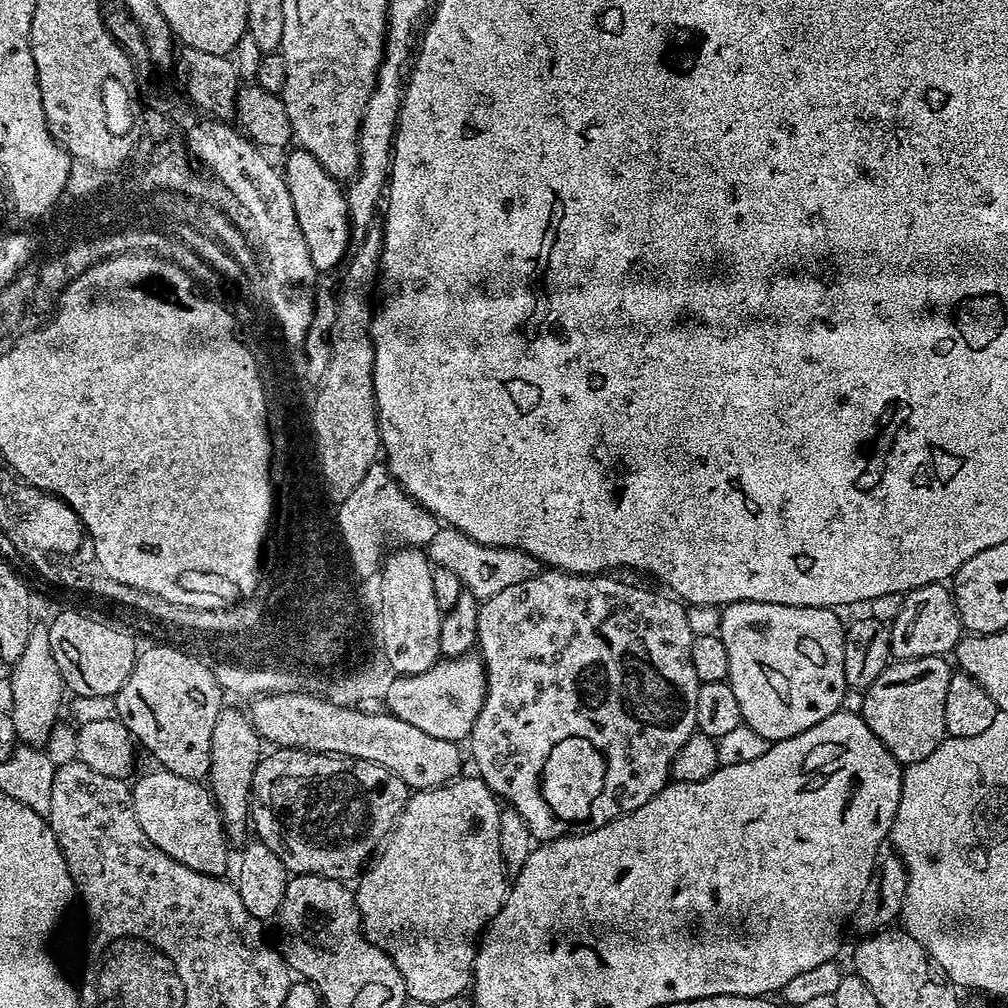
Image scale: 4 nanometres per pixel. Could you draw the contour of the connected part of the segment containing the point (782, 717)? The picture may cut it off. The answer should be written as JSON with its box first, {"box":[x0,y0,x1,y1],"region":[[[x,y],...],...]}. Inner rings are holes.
{"box":[718,602,846,742],"region":[[[734,602],[723,605],[720,616],[720,629],[718,635],[726,646],[726,654],[730,654],[730,670],[726,683],[734,690],[734,698],[738,698],[738,710],[743,723],[750,726],[750,730],[762,734],[770,742],[794,738],[794,734],[802,734],[810,730],[810,726],[818,726],[822,718],[830,718],[830,714],[841,711],[844,703],[846,685],[844,671],[842,670],[842,646],[844,645],[845,621],[836,617],[837,613],[831,608],[819,608],[818,606],[782,606],[778,602]]]}

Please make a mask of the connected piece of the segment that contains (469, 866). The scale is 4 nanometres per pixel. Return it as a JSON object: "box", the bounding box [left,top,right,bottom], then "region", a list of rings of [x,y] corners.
{"box":[354,775,510,1002],"region":[[[461,775],[439,788],[413,791],[396,827],[375,859],[365,867],[354,888],[364,930],[402,974],[409,1001],[446,1002],[450,998],[461,998],[469,991],[478,941],[503,906],[510,887],[502,850],[498,850],[501,805],[486,782],[479,775],[471,775]]]}

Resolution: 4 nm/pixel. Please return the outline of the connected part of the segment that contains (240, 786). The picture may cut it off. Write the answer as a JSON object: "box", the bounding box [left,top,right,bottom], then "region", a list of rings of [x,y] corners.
{"box":[206,707,262,842],"region":[[[221,707],[218,722],[214,722],[212,757],[206,780],[210,785],[212,799],[220,809],[220,820],[224,824],[225,833],[232,842],[242,839],[250,832],[252,779],[262,755],[260,744],[262,745],[262,737],[256,733],[247,711],[239,712],[236,708]]]}

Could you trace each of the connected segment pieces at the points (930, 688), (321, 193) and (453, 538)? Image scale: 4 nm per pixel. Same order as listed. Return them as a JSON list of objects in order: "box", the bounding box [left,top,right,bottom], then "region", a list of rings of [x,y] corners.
[{"box":[863,656,953,766],"region":[[[942,656],[896,660],[874,678],[869,688],[863,689],[866,726],[874,730],[878,742],[902,766],[922,762],[946,738],[946,686],[950,686],[953,671],[953,665]]]},{"box":[282,147,354,270],"region":[[[297,147],[295,151],[287,153],[288,161],[282,164],[282,171],[290,190],[290,198],[294,198],[294,214],[298,214],[302,238],[306,238],[306,246],[310,249],[310,262],[314,262],[320,270],[336,268],[348,252],[348,239],[353,239],[354,236],[352,225],[348,222],[348,198],[345,189],[341,181],[322,170],[322,162],[318,162],[314,154],[302,147]]]},{"box":[426,530,542,602],"region":[[[448,530],[443,535],[436,536],[434,542],[427,545],[426,551],[433,565],[454,570],[454,574],[458,574],[461,585],[467,591],[473,592],[481,602],[489,600],[491,596],[502,590],[507,590],[509,586],[526,582],[526,578],[535,576],[542,568],[540,561],[529,552],[522,552],[518,548],[492,548],[488,544],[471,540],[464,532],[455,530]]]}]

